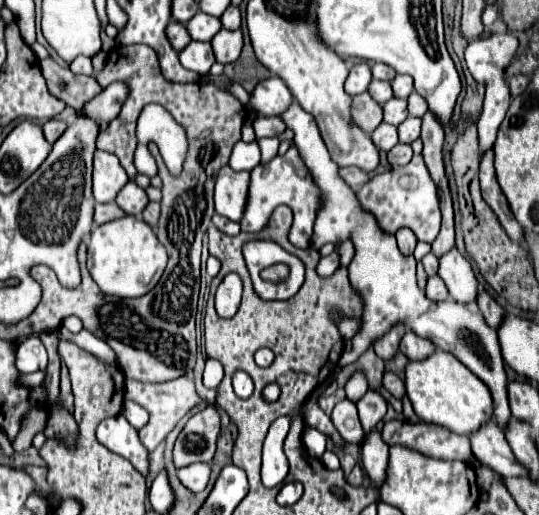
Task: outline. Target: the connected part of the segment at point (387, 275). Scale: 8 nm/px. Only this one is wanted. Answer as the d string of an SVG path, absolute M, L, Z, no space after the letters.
M294 102L280 118L286 122L290 130L294 130L294 144L298 146L300 156L308 166L308 170L312 172L312 180L316 180L316 186L320 190L320 210L314 224L312 246L320 248L328 242L338 244L346 240L354 244L354 258L348 266L348 276L356 294L364 298L364 314L362 314L362 326L358 334L352 338L354 348L352 352L344 352L340 356L340 366L356 362L360 354L364 354L380 336L386 334L386 330L390 330L400 322L420 338L430 340L436 348L456 356L468 370L472 370L490 388L494 400L494 418L504 428L506 422L510 420L510 408L506 396L504 360L500 354L496 330L492 330L484 322L484 316L476 310L476 306L464 306L464 302L452 302L452 300L432 302L418 286L416 258L400 254L400 248L396 246L396 236L384 234L384 230L380 230L376 218L372 218L372 214L368 214L368 210L364 210L356 202L356 192L340 178L338 174L340 166L332 162L314 118L308 112L304 112L298 102Z

